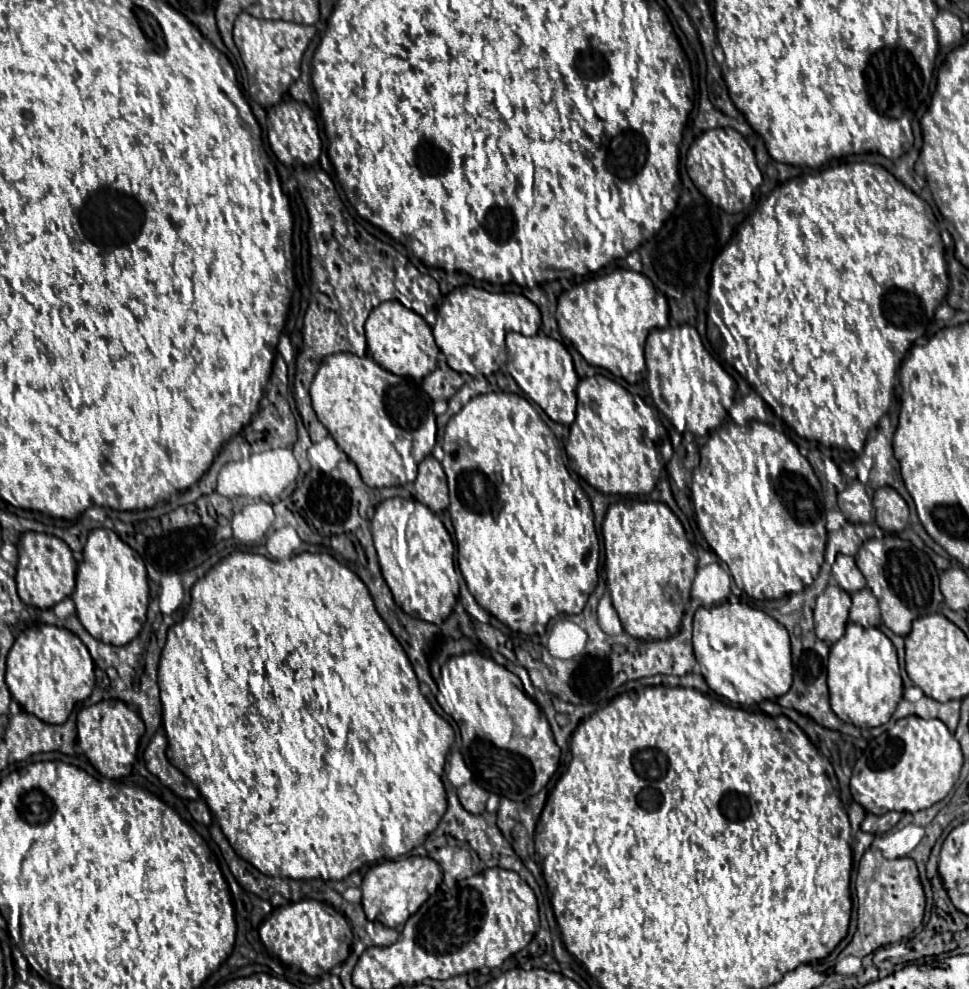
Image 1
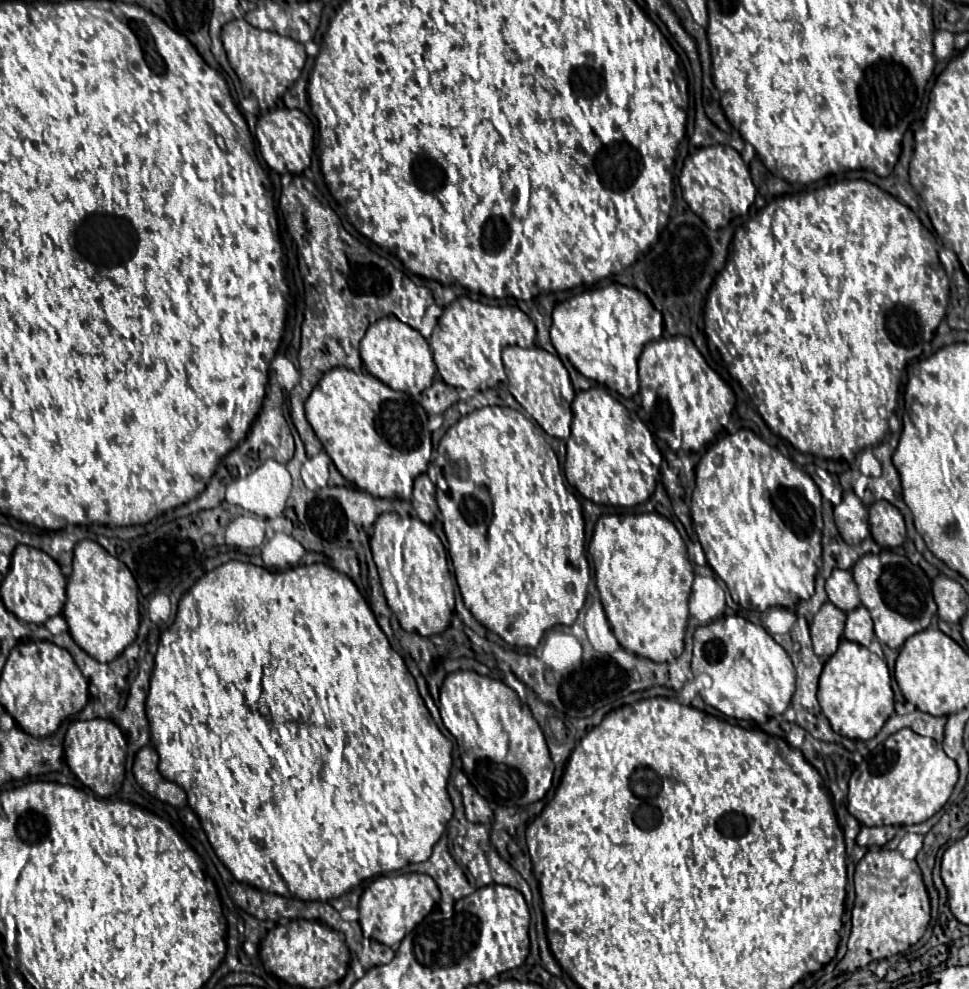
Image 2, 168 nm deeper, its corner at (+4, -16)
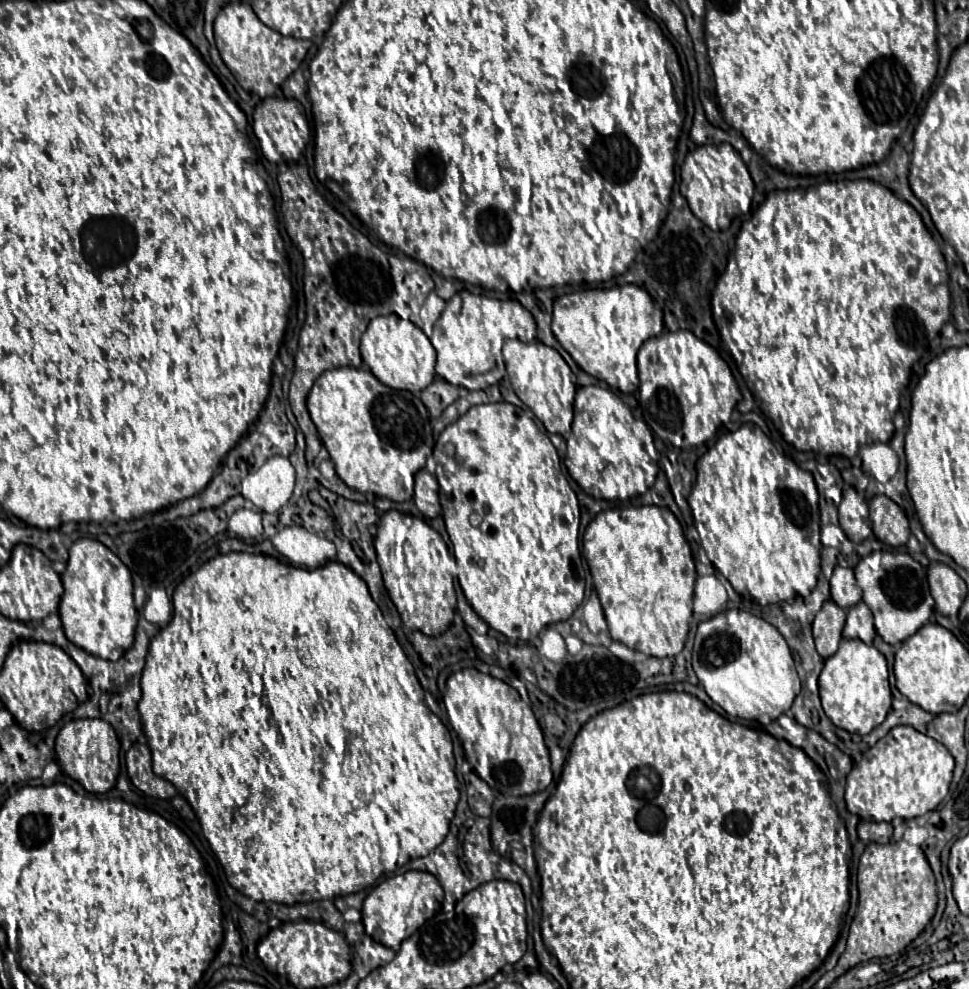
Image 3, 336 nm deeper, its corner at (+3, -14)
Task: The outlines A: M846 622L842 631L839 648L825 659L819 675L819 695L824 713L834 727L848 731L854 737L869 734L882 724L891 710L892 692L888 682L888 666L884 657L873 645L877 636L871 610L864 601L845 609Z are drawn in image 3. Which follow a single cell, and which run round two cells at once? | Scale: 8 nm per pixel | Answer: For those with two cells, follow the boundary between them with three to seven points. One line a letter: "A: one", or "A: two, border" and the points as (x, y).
A: two, border (843, 638), (857, 638), (872, 645)

